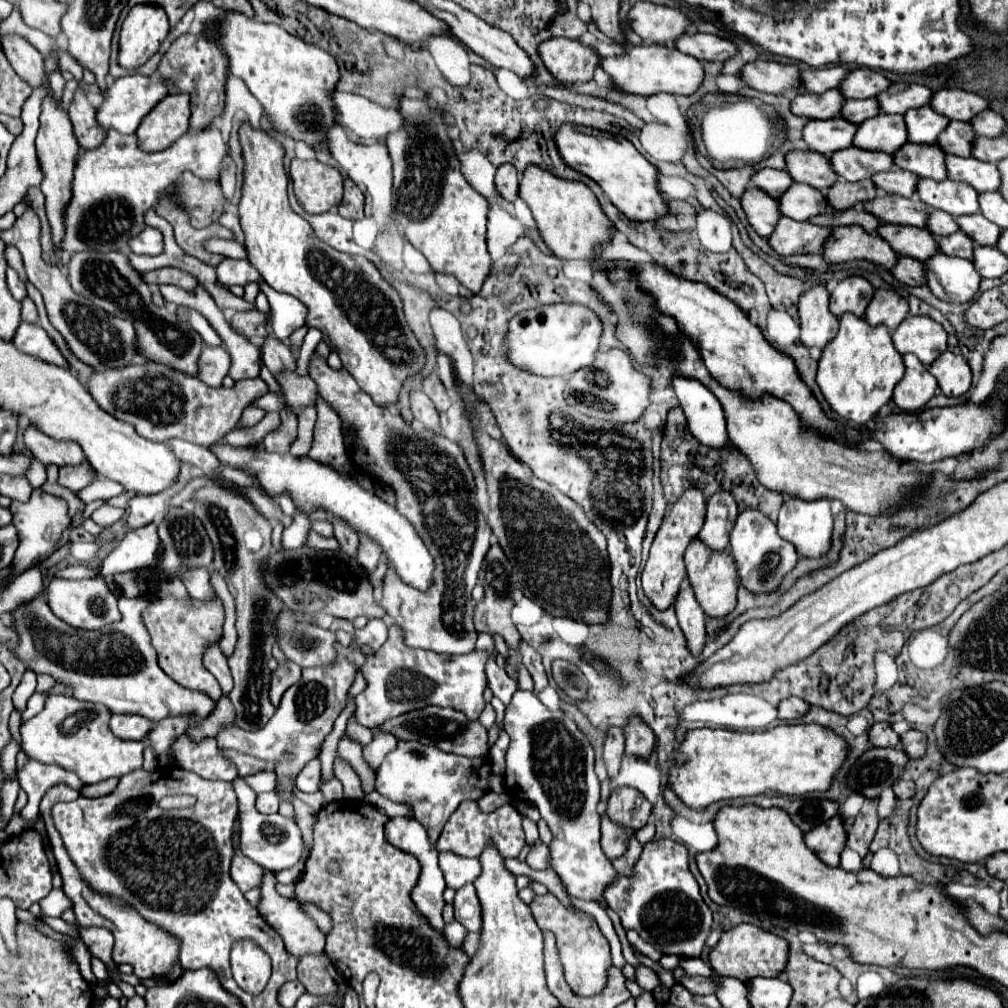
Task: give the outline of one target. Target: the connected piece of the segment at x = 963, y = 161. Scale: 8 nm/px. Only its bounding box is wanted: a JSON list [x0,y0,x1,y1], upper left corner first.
[945,156,999,192]

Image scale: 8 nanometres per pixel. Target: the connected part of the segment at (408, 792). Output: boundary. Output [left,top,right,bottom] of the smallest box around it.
[375,740,491,840]

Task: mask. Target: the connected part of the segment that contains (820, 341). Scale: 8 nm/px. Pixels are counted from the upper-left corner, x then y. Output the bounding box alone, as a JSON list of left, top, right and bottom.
[799,284,839,348]

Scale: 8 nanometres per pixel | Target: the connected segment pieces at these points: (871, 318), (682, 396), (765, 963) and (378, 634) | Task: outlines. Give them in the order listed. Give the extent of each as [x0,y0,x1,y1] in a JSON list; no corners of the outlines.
[[865,290,909,332],[673,376,729,448],[709,924,787,982],[353,618,387,650]]

